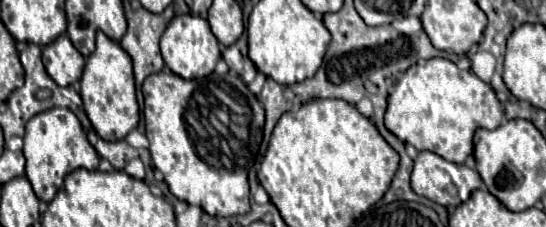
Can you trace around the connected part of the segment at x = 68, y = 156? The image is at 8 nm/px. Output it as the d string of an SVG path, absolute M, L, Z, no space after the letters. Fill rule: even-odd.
M54 107L48 111L42 111L40 115L34 115L26 123L26 135L24 135L24 157L26 157L26 177L32 183L32 189L40 201L52 201L56 191L62 185L62 179L78 169L84 167L88 171L96 171L100 157L94 151L94 147L88 143L86 133L76 119L76 115L64 107Z

